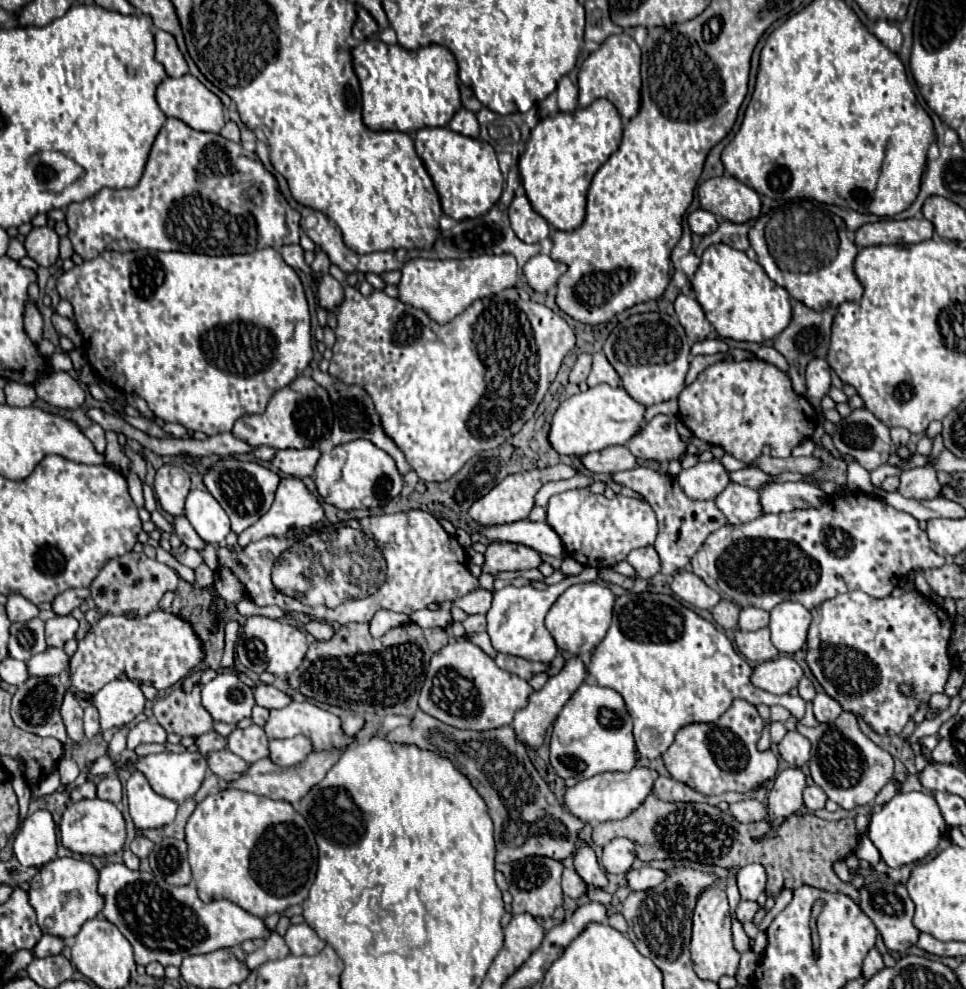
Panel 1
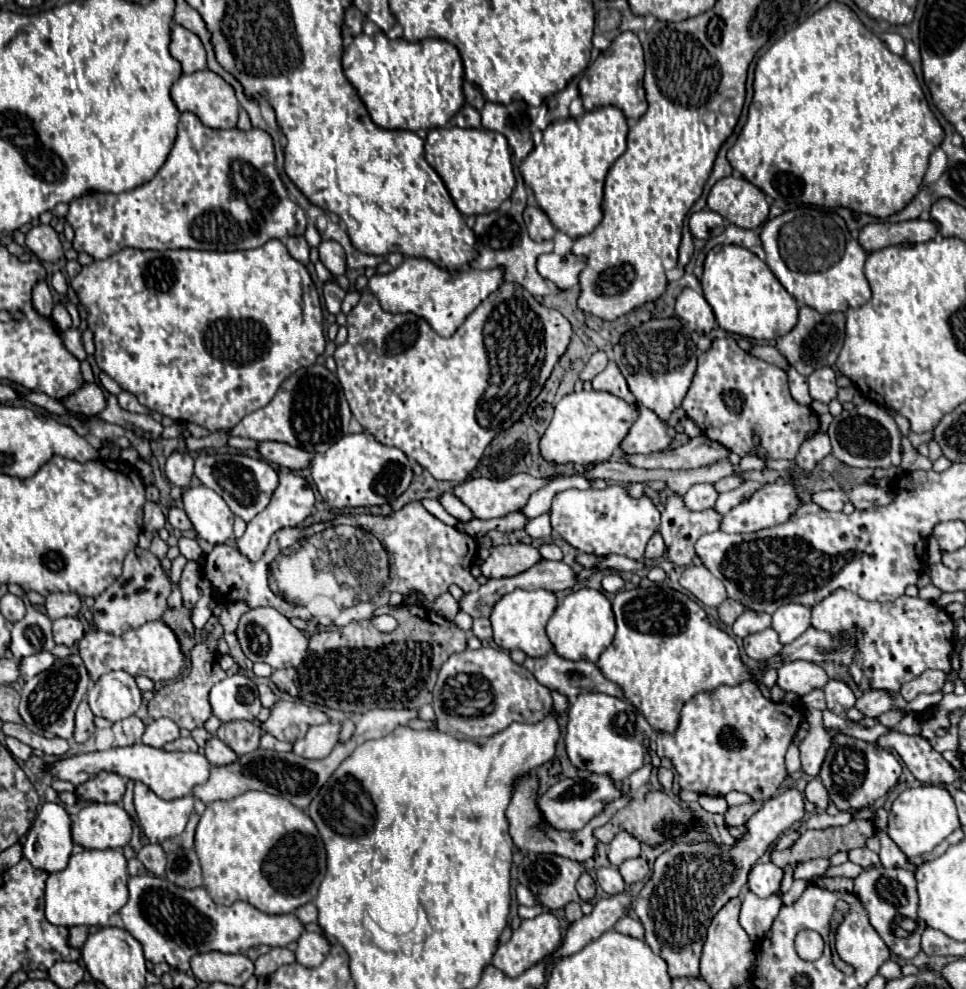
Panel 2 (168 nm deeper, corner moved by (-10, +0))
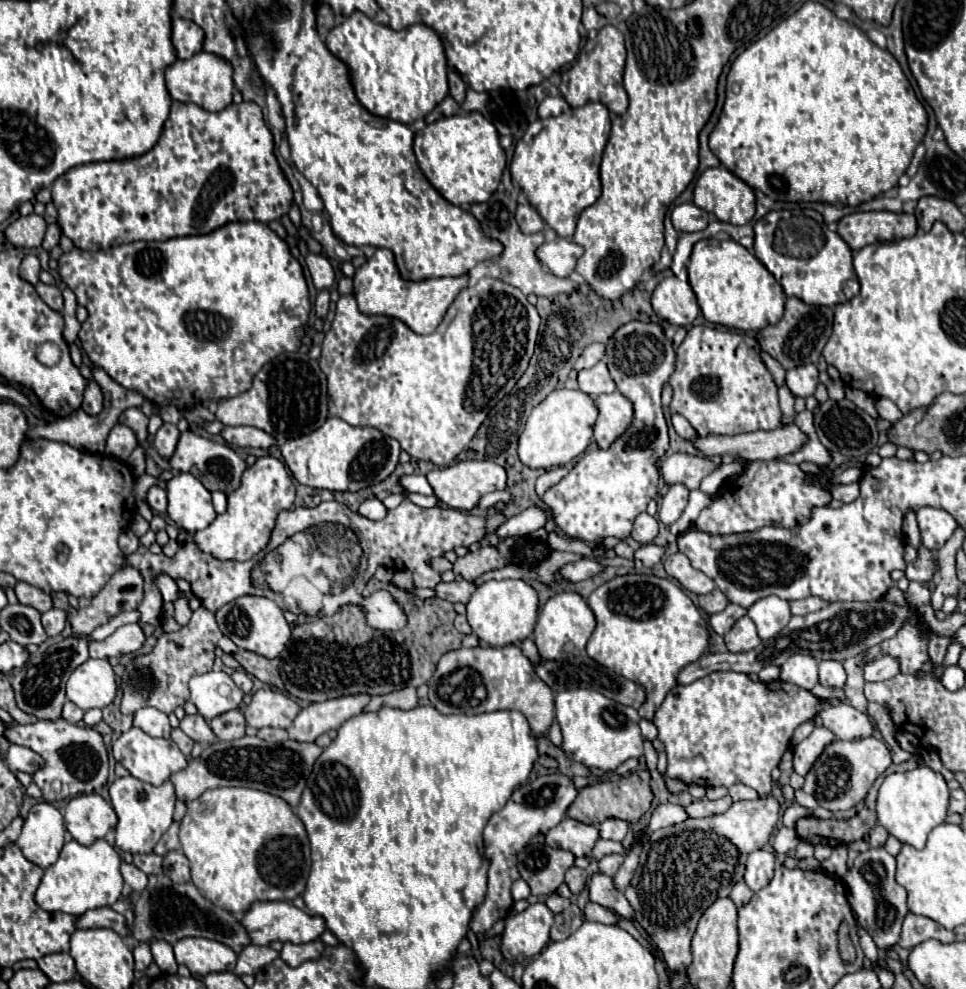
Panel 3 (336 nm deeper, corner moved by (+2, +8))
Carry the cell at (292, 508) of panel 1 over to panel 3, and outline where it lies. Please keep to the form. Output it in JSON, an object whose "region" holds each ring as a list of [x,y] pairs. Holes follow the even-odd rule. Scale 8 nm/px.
{"region":[[[261,456],[253,466],[249,466],[243,476],[239,488],[227,494],[227,508],[223,514],[217,514],[217,518],[199,532],[179,532],[177,542],[195,542],[197,548],[205,554],[215,556],[217,560],[237,560],[245,562],[251,560],[255,554],[267,548],[271,540],[271,532],[275,528],[275,518],[281,510],[287,510],[293,506],[295,500],[295,486],[283,466],[273,456]]]}

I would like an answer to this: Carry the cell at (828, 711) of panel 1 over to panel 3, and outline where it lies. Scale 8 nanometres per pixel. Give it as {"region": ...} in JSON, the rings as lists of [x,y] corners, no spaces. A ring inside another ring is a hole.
{"region":[[[825,660],[819,662],[819,684],[823,686],[845,686],[845,670],[839,660]]]}

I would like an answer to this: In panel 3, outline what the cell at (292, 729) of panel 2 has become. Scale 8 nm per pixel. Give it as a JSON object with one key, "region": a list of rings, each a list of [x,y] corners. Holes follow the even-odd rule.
{"region":[[[257,690],[245,708],[245,720],[253,728],[289,728],[299,714],[295,700],[277,690]]]}

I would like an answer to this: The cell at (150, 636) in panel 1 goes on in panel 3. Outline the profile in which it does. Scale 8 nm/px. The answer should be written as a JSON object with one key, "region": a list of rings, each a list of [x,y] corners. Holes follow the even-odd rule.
{"region":[[[127,624],[117,628],[111,636],[107,636],[101,642],[89,644],[91,658],[107,658],[107,656],[121,656],[137,652],[145,642],[145,636],[139,628],[139,624]]]}

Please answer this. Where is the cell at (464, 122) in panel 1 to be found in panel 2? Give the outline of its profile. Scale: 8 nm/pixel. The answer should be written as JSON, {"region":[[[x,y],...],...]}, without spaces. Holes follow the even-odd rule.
{"region":[[[465,104],[455,116],[455,124],[459,128],[479,128],[481,126],[481,114],[473,106]]]}

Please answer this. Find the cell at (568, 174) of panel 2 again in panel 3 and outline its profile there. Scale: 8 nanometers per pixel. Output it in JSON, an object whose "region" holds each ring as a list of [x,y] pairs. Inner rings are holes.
{"region":[[[587,102],[557,118],[535,120],[515,146],[511,160],[513,182],[519,184],[541,218],[561,238],[573,236],[579,214],[601,196],[599,164],[609,132],[609,110],[601,102]]]}

